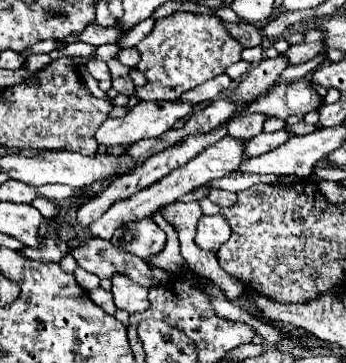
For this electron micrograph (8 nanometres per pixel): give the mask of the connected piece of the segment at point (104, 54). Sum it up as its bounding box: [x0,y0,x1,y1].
[94,44,118,62]

